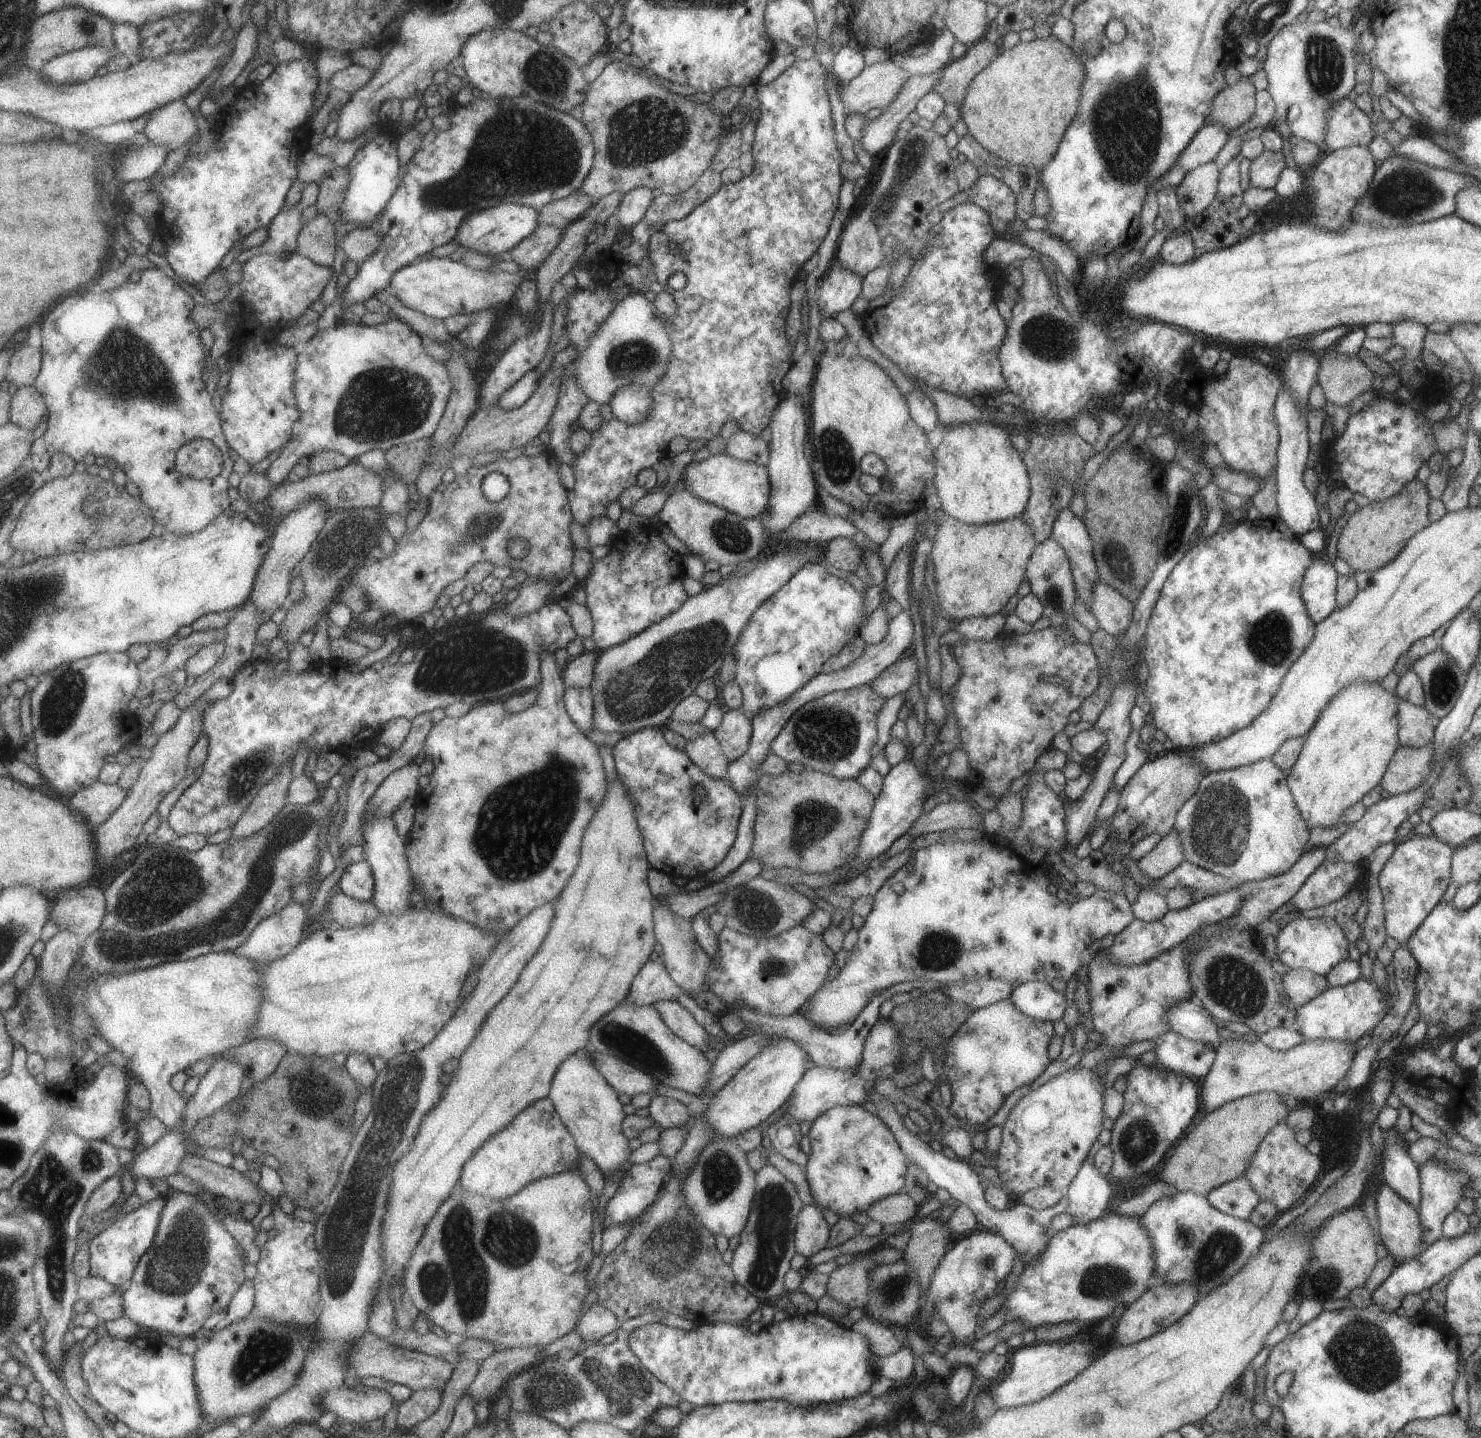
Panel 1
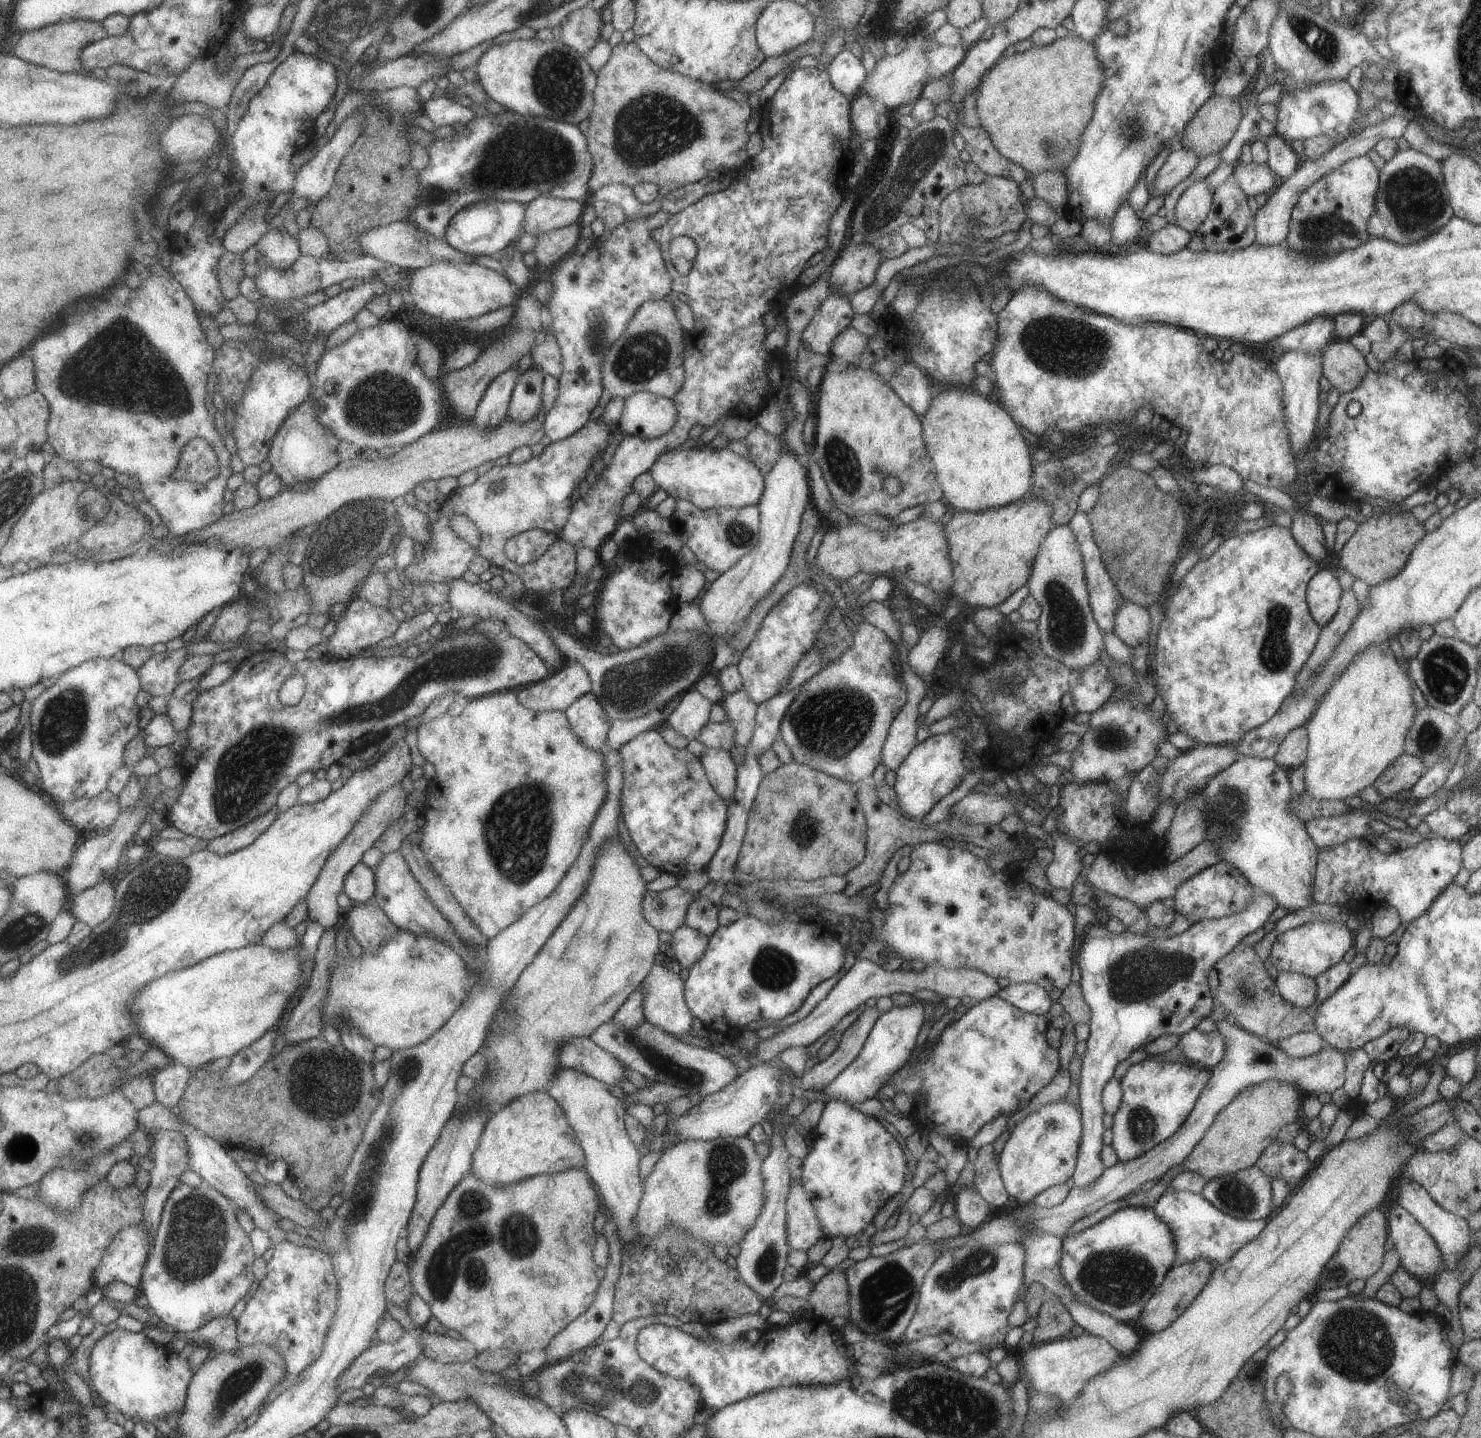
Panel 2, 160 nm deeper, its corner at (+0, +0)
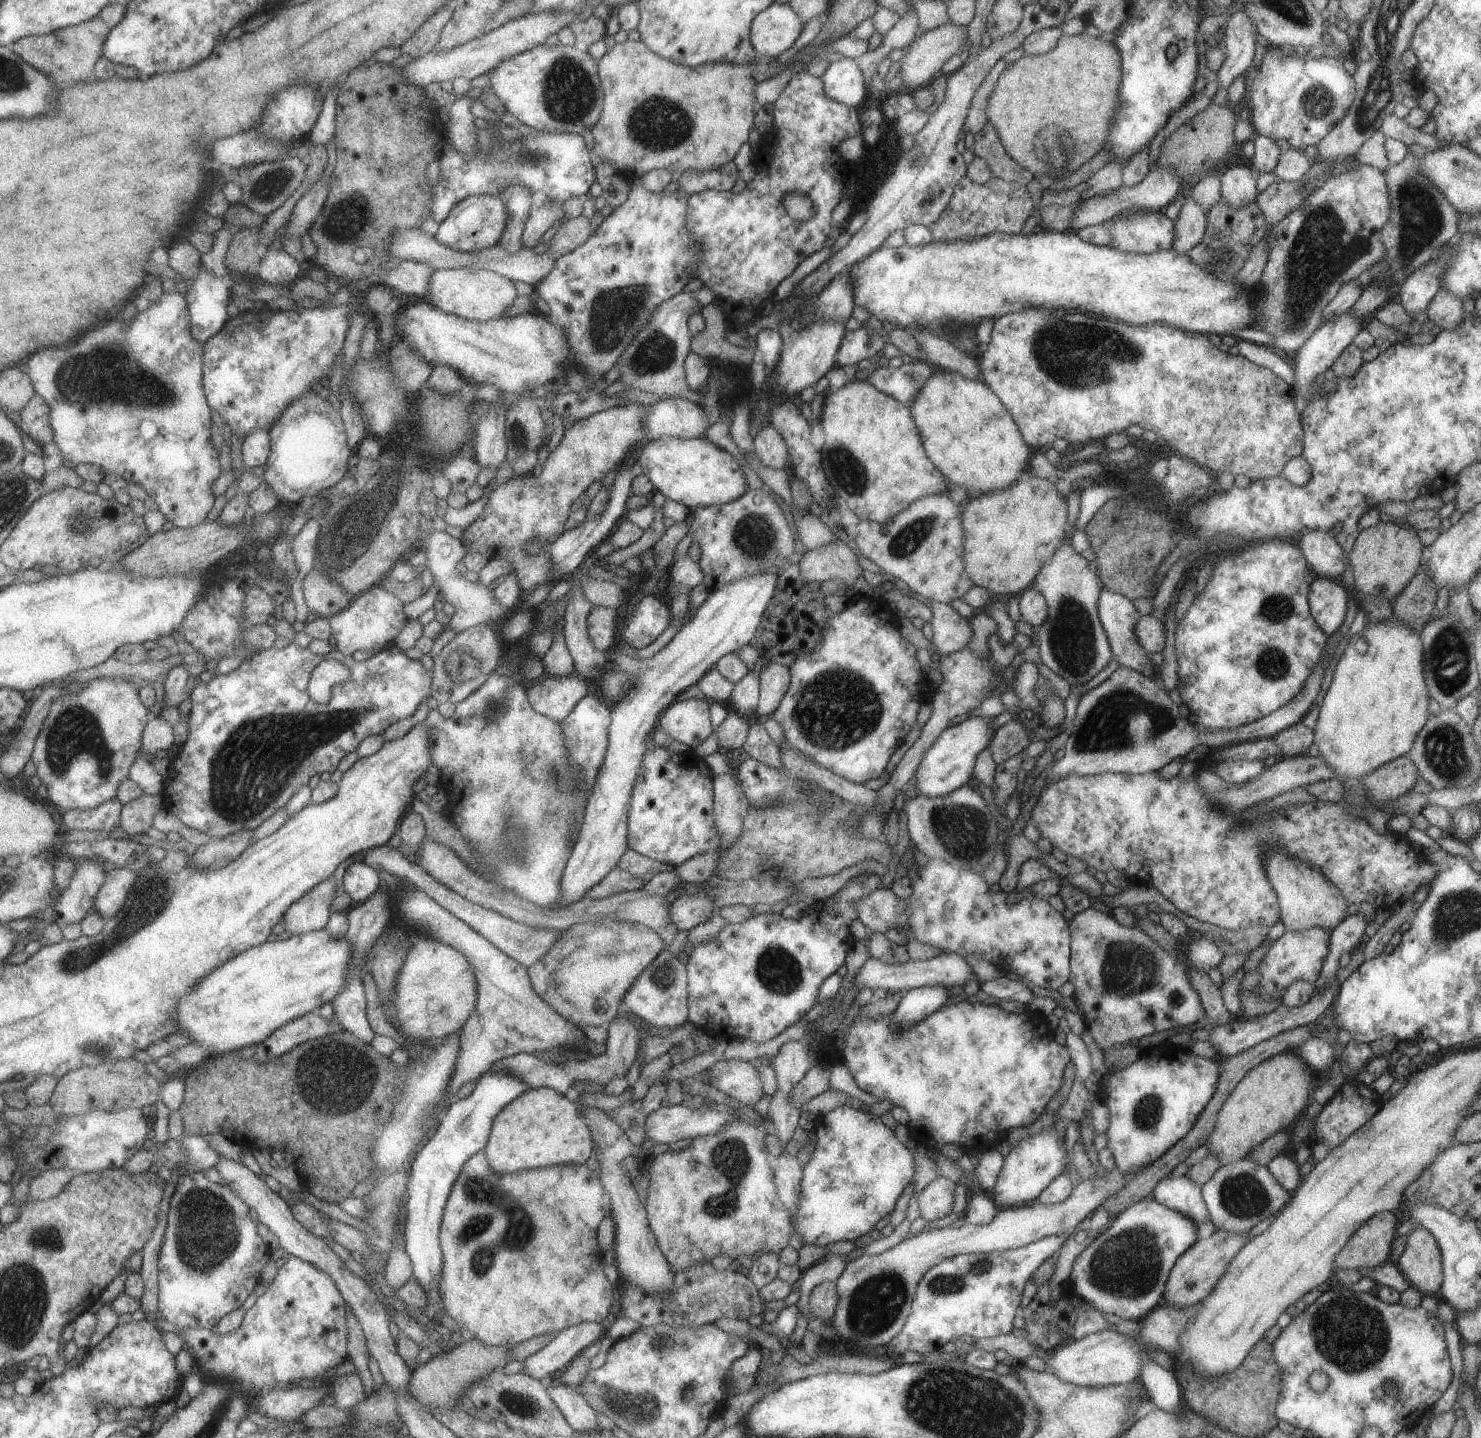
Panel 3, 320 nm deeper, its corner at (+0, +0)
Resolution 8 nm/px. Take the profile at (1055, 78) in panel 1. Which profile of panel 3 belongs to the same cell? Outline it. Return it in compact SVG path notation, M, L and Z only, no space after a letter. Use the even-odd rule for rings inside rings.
M1080 33L1078 35L1065 35L1062 34L1059 40L1055 43L1055 46L1046 53L1040 55L1023 55L1013 63L1005 66L1001 71L996 85L992 90L989 98L987 99L986 105L986 120L989 121L995 130L998 132L1001 144L1003 145L1004 151L1023 168L1026 168L1029 172L1032 172L1032 176L1037 178L1041 176L1049 176L1056 180L1068 177L1072 172L1075 172L1084 162L1087 162L1096 152L1101 149L1105 144L1108 137L1108 132L1110 131L1110 123L1116 115L1115 112L1120 107L1118 103L1119 94L1119 83L1122 79L1122 72L1120 67L1120 56L1117 47L1111 42L1103 40L1101 37L1089 36L1086 33ZM1045 138L1049 138L1049 142L1053 142L1053 146L1061 150L1061 160L1053 160L1053 156L1059 156L1059 154L1053 154L1045 148Z

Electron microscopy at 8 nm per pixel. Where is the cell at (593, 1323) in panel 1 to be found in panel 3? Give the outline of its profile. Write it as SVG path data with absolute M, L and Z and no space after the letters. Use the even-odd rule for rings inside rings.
M580 1322L564 1328L541 1350L522 1360L524 1373L547 1384L555 1374L561 1372L585 1347L601 1340L605 1329L601 1323Z

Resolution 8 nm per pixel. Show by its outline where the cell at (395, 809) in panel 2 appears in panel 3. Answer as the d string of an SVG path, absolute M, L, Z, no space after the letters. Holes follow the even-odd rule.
M333 877L318 884L289 908L283 920L285 929L292 935L300 935L326 928L333 914L335 894Z

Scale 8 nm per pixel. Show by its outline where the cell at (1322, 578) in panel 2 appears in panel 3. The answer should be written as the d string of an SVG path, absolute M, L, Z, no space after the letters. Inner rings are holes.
M1315 577L1308 590L1308 605L1314 623L1329 637L1341 626L1350 592L1332 579Z

